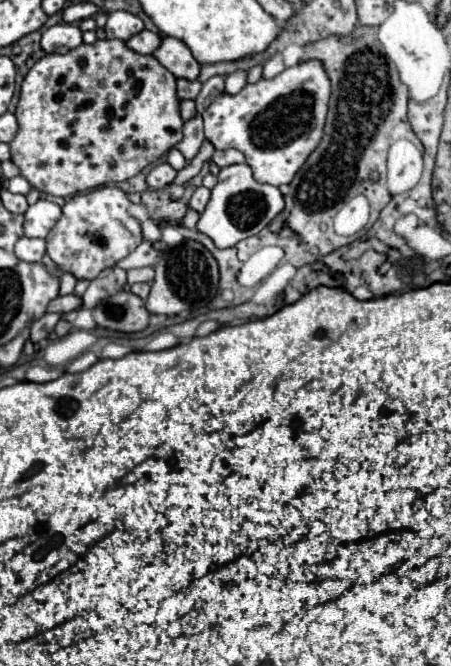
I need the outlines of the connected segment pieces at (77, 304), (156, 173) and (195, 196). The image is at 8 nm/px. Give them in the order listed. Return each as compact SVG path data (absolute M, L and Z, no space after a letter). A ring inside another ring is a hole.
M70 293L70 295L60 295L54 301L50 301L48 311L52 313L66 313L66 311L76 311L82 309L82 297Z
M160 163L158 167L152 167L148 171L146 183L150 189L164 189L174 177L176 177L176 169L172 169L168 163Z
M198 187L198 189L192 193L192 197L190 197L190 203L188 203L188 205L190 205L194 211L202 213L202 211L206 209L208 199L210 199L210 189L206 189L206 187Z

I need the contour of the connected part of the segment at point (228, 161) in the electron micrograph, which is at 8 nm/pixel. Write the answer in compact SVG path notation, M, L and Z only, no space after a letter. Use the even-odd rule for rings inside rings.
M226 149L226 151L214 151L212 163L216 163L218 167L228 167L228 165L236 165L244 161L244 155L238 149Z

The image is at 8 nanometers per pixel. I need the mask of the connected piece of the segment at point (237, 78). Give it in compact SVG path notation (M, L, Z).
M236 71L226 77L226 91L230 91L230 95L236 95L244 85L246 85L246 71Z

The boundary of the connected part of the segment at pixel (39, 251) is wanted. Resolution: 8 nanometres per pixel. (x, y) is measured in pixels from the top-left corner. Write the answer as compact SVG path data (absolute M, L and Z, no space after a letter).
M22 237L16 247L14 247L18 259L28 261L28 263L36 263L42 261L42 257L46 255L46 241L44 239L30 239L30 237Z

